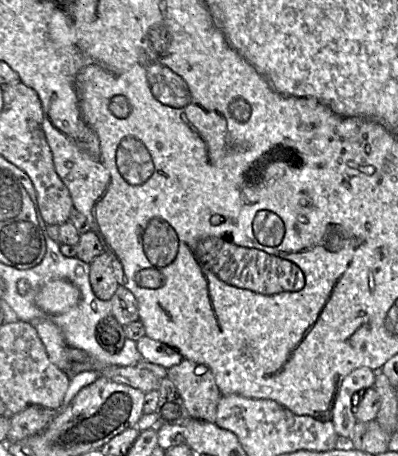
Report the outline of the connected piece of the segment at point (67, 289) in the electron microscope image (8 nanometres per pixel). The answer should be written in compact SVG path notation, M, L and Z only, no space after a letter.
M57 279L46 283L37 293L35 304L48 314L63 314L76 306L80 291L71 282Z

